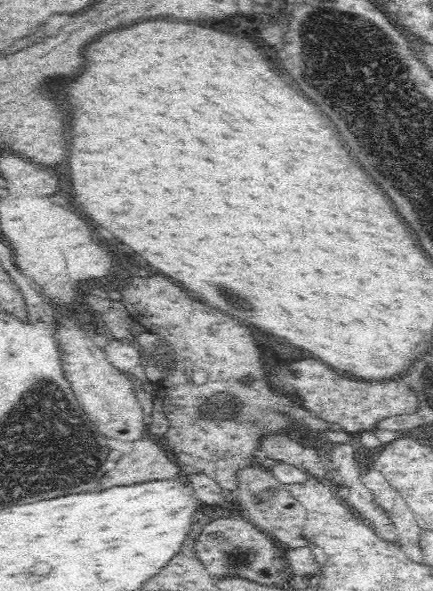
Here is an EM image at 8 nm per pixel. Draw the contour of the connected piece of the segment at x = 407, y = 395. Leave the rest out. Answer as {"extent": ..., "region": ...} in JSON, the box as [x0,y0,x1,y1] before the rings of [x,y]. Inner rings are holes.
{"extent":[252,328,417,435],"region":[[[255,328],[252,334],[255,345],[265,359],[263,369],[268,385],[272,385],[268,387],[272,387],[278,394],[284,393],[293,398],[301,396],[298,400],[306,410],[317,412],[317,415],[327,422],[339,424],[345,434],[358,435],[362,431],[372,429],[381,418],[387,418],[391,414],[411,414],[417,410],[417,398],[415,394],[409,392],[409,388],[403,382],[347,380],[335,374],[329,365],[326,366],[313,354],[311,356],[309,352],[305,354],[304,350],[293,346],[289,341],[288,344],[286,342],[283,344],[281,338],[264,333],[258,328]],[[280,386],[285,392],[280,390]]]}

